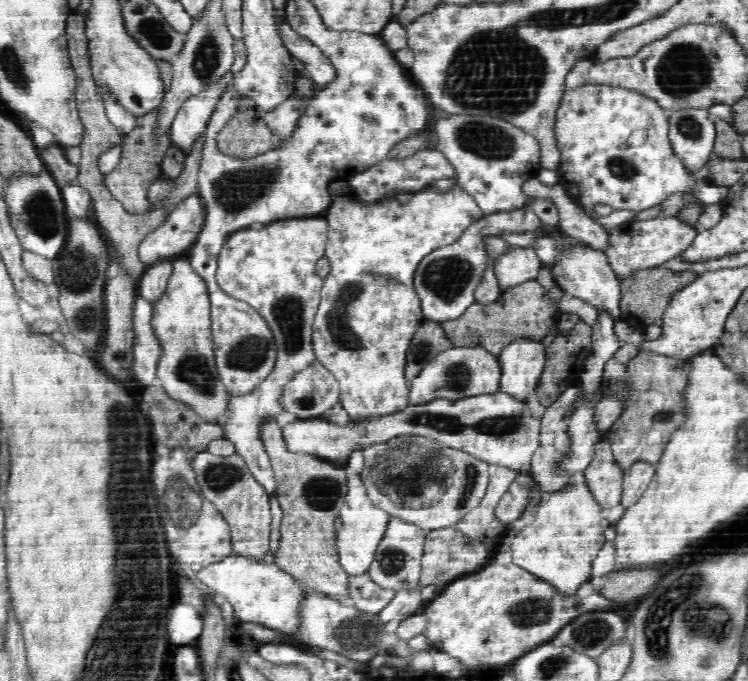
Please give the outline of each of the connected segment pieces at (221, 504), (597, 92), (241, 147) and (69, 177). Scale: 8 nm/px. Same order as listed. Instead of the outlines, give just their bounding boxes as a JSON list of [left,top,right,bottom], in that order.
[[192,451,270,559],[554,84,730,211],[216,95,279,158],[40,144,78,188]]

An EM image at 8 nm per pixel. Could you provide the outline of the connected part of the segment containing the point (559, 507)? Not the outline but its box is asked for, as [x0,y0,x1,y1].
[508,474,610,595]

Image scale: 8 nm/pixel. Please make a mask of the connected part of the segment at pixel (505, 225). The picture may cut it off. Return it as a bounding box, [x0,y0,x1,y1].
[414,206,567,323]

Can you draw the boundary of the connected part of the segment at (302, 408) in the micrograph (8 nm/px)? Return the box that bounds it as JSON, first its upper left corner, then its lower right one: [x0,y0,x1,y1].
[281,360,341,419]

